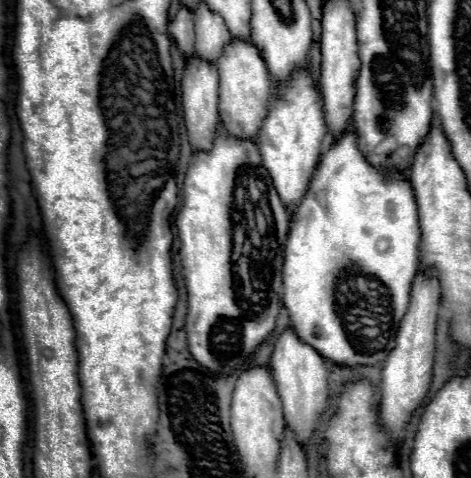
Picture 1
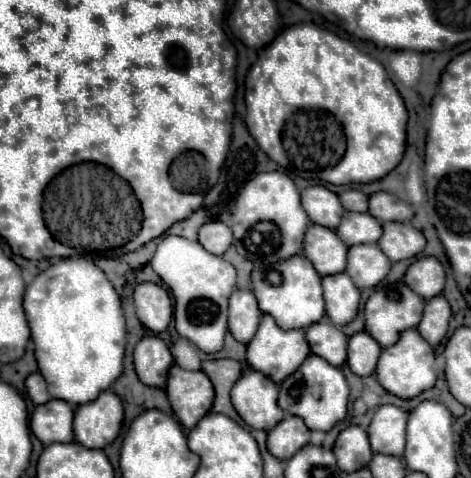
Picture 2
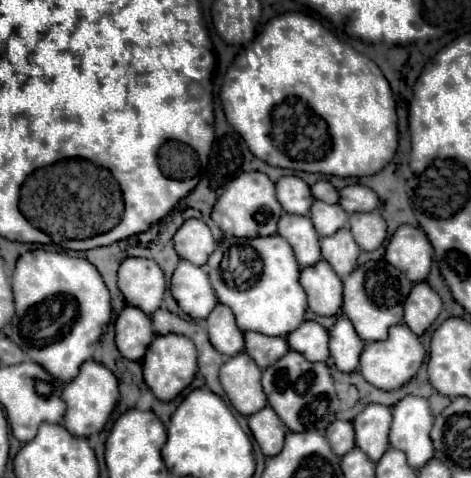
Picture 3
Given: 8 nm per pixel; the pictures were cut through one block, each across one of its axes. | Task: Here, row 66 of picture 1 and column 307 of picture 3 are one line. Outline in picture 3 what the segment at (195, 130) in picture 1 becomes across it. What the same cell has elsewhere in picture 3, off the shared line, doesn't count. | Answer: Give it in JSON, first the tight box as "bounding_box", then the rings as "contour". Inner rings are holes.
{"bounding_box":[276,176,314,214],"contour":[[[284,176],[276,182],[276,198],[290,214],[310,214],[310,206],[314,202],[314,196],[310,192],[310,186],[298,178],[298,176]]]}

